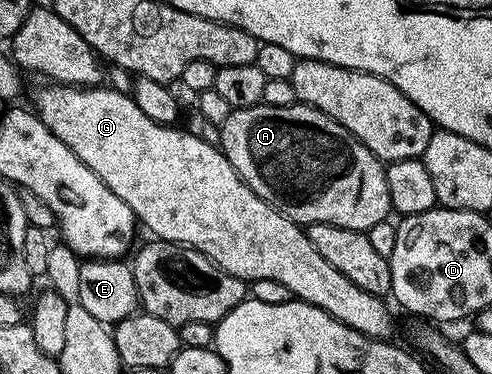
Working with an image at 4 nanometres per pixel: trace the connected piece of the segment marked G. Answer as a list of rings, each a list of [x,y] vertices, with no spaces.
[[[55,82],[45,83],[45,88],[40,88],[36,92],[36,105],[34,111],[40,117],[40,121],[54,133],[59,140],[66,142],[66,146],[70,146],[70,150],[74,150],[74,154],[86,166],[90,166],[90,170],[94,170],[94,174],[98,174],[98,178],[102,178],[102,182],[110,190],[114,190],[114,194],[118,194],[118,198],[122,198],[122,202],[126,202],[126,206],[130,206],[130,210],[135,214],[137,221],[141,225],[144,224],[152,231],[151,235],[158,240],[169,240],[175,244],[184,244],[187,248],[196,248],[202,254],[206,254],[206,258],[210,258],[221,268],[230,274],[234,274],[238,278],[249,282],[254,280],[273,280],[274,282],[282,282],[282,286],[286,286],[286,290],[292,292],[293,297],[298,300],[305,300],[308,304],[318,306],[322,310],[326,310],[326,314],[330,314],[336,320],[341,320],[346,326],[350,326],[354,330],[358,330],[364,336],[370,336],[373,340],[388,340],[392,332],[392,312],[384,305],[385,301],[378,296],[371,296],[366,290],[362,290],[358,286],[354,286],[354,282],[350,282],[342,274],[338,274],[338,270],[334,270],[334,266],[330,266],[330,262],[326,262],[326,258],[322,258],[322,254],[318,254],[318,250],[314,250],[314,246],[310,242],[307,231],[301,225],[289,220],[281,212],[277,212],[272,205],[266,203],[258,194],[254,194],[254,190],[250,190],[250,186],[246,186],[246,182],[234,170],[234,166],[229,162],[224,153],[220,151],[215,143],[212,144],[208,140],[203,140],[200,136],[195,136],[192,132],[183,132],[180,126],[169,126],[167,124],[159,124],[150,118],[146,118],[146,114],[142,114],[142,110],[138,110],[133,97],[126,91],[119,92],[116,88],[108,88],[109,86],[97,86],[94,88],[74,88],[70,84],[57,84]]]

